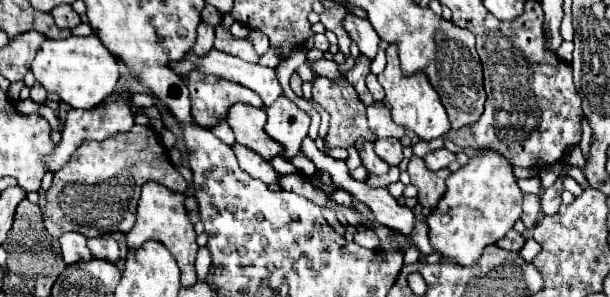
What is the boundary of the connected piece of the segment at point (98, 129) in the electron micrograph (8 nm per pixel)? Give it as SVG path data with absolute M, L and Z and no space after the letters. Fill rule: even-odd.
M118 94L118 96L110 96L106 100L106 104L102 106L96 106L88 112L74 112L74 110L68 110L66 112L66 124L64 124L64 130L62 130L62 140L58 146L54 146L54 150L44 158L44 170L46 172L58 172L72 156L72 152L84 142L84 140L106 140L110 136L116 136L120 132L128 132L130 128L134 126L134 114L130 110L130 104L128 104L128 96L126 94Z

